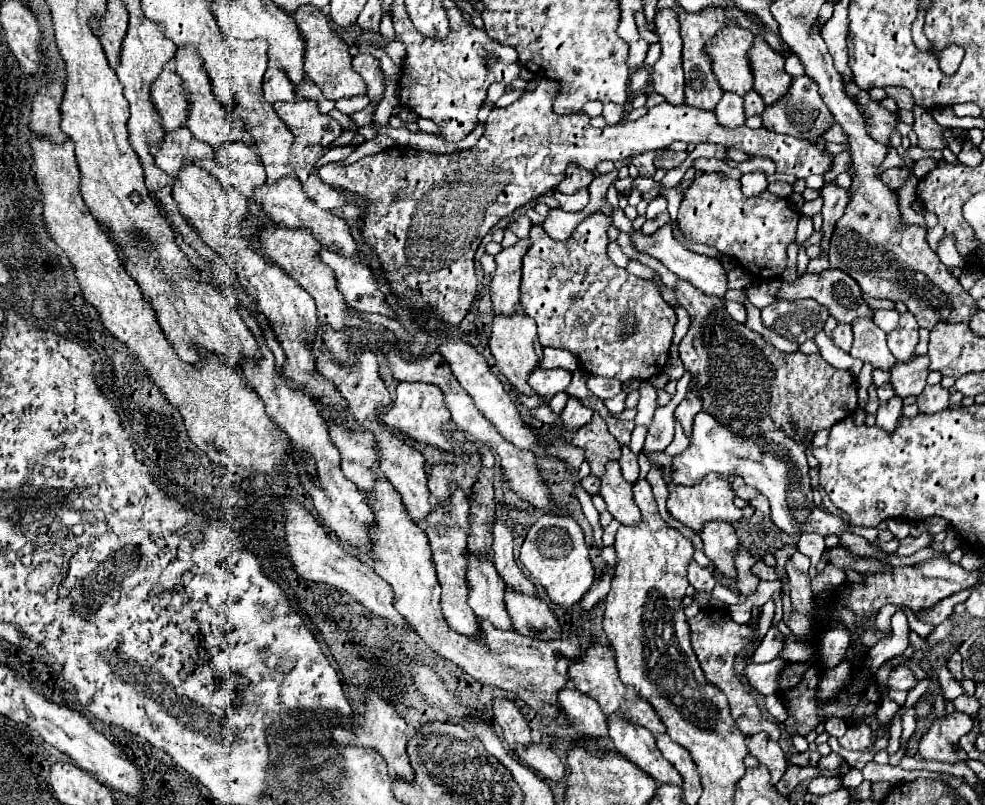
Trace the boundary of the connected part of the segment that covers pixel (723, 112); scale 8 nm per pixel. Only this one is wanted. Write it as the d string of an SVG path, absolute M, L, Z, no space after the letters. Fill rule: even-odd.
M723 93L721 101L715 107L715 115L717 121L723 127L737 127L737 125L745 125L745 113L743 113L743 97L735 95L735 93Z

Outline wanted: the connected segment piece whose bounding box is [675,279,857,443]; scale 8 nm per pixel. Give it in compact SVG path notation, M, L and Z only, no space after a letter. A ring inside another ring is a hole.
M683 279L677 281L675 295L679 305L685 307L691 317L689 331L679 345L679 357L695 377L695 387L703 399L703 411L711 413L717 421L723 421L723 425L743 433L745 437L763 435L771 429L785 429L789 437L805 443L807 429L831 429L837 421L849 417L857 409L857 385L849 371L831 367L819 353L803 355L777 351L759 333L751 331L747 325L735 323L729 313L725 313L723 299L705 295Z

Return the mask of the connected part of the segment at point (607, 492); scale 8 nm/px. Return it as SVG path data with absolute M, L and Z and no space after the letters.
M609 461L605 465L605 475L601 477L599 493L607 503L607 511L619 523L637 525L641 521L641 511L633 501L633 485L621 477L617 461Z

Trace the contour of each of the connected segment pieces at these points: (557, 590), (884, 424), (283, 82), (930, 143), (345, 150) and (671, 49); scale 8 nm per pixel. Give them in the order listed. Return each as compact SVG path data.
M545 515L527 533L525 543L519 551L523 567L545 587L553 603L571 607L581 601L595 579L595 569L589 561L589 551L583 539L583 531L571 517Z
M895 395L889 401L881 403L879 405L879 411L877 411L877 425L881 429L885 429L887 433L893 433L897 421L901 417L901 407L903 407L901 397L895 397Z
M269 67L267 69L267 73L263 77L263 93L265 93L265 99L269 103L293 101L295 99L291 81L283 73L283 69L277 69L277 67Z
M915 107L913 109L913 115L915 115L915 133L919 137L919 143L917 147L921 149L945 149L947 147L947 141L943 137L943 127L937 125L931 117L931 113L923 107Z
M344 145L330 149L315 163L315 170L319 170L322 166L328 163L338 162L341 159L344 159L345 157L349 156L356 148L357 147L355 146Z
M661 9L655 13L655 33L661 45L661 57L651 69L655 93L663 95L667 103L683 103L683 67L681 67L681 37L679 17L675 9Z

